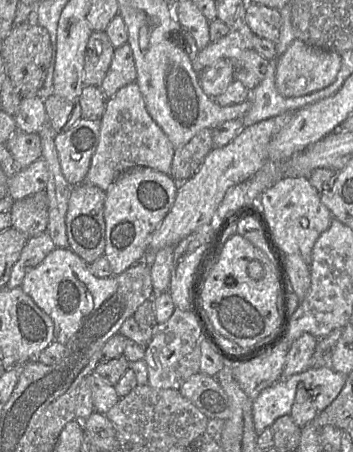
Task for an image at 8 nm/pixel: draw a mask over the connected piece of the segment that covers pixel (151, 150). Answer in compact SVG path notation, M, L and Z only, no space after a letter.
M137 82L119 89L107 99L100 118L99 141L83 183L106 191L124 172L137 167L150 167L169 174L175 148L149 115Z

